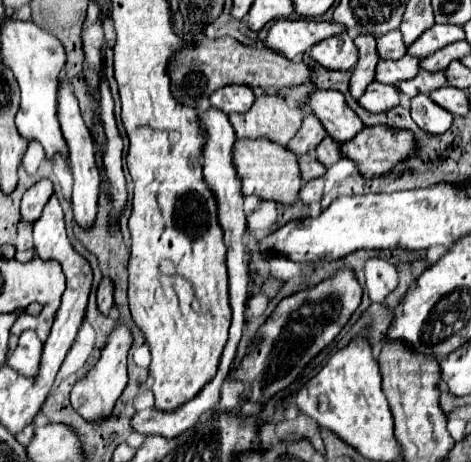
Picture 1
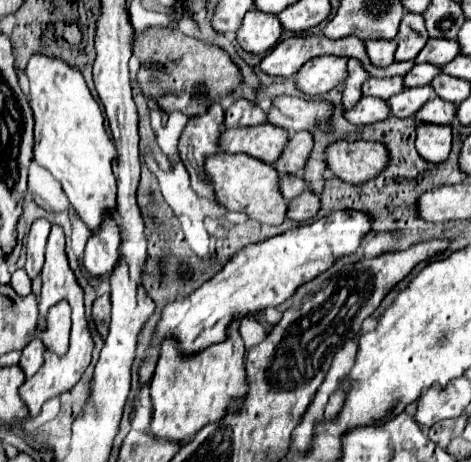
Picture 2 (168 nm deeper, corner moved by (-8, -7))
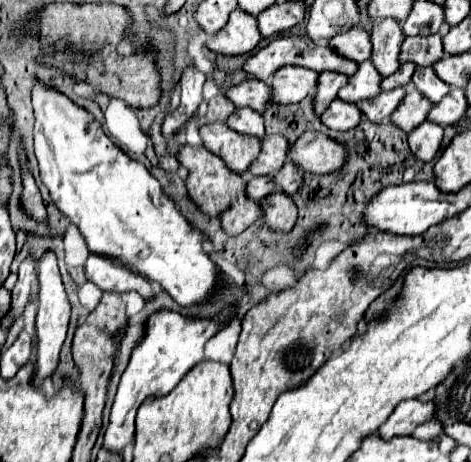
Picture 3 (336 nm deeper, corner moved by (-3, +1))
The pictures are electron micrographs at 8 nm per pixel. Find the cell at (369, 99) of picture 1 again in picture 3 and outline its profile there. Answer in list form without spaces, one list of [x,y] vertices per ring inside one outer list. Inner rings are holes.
[[[333,100],[327,110],[321,114],[321,122],[331,128],[331,130],[337,130],[337,132],[345,132],[345,130],[351,130],[359,124],[361,120],[361,112],[355,104],[347,104],[343,100]]]

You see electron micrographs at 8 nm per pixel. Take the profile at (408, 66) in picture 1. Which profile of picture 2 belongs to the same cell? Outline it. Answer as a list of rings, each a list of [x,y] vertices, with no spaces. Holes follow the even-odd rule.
[[[392,76],[392,78],[370,78],[362,86],[364,96],[376,96],[382,100],[388,100],[394,94],[400,94],[404,90],[404,76]]]

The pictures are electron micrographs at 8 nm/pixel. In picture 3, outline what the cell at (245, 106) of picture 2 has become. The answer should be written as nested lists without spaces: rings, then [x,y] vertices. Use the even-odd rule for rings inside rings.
[[[237,108],[229,120],[227,126],[239,134],[245,136],[255,136],[255,138],[263,138],[265,128],[263,128],[263,118],[259,112],[251,110],[251,108]]]

